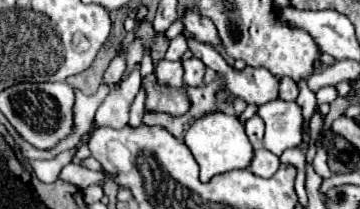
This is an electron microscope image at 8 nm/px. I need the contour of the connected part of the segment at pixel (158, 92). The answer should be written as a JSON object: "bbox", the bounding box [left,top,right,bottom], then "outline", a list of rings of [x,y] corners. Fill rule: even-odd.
{"bbox":[143,75,189,115],"outline":[[[149,75],[143,83],[147,87],[145,109],[165,111],[165,113],[171,113],[171,115],[183,115],[189,109],[189,99],[179,89],[157,85],[155,75]]]}

